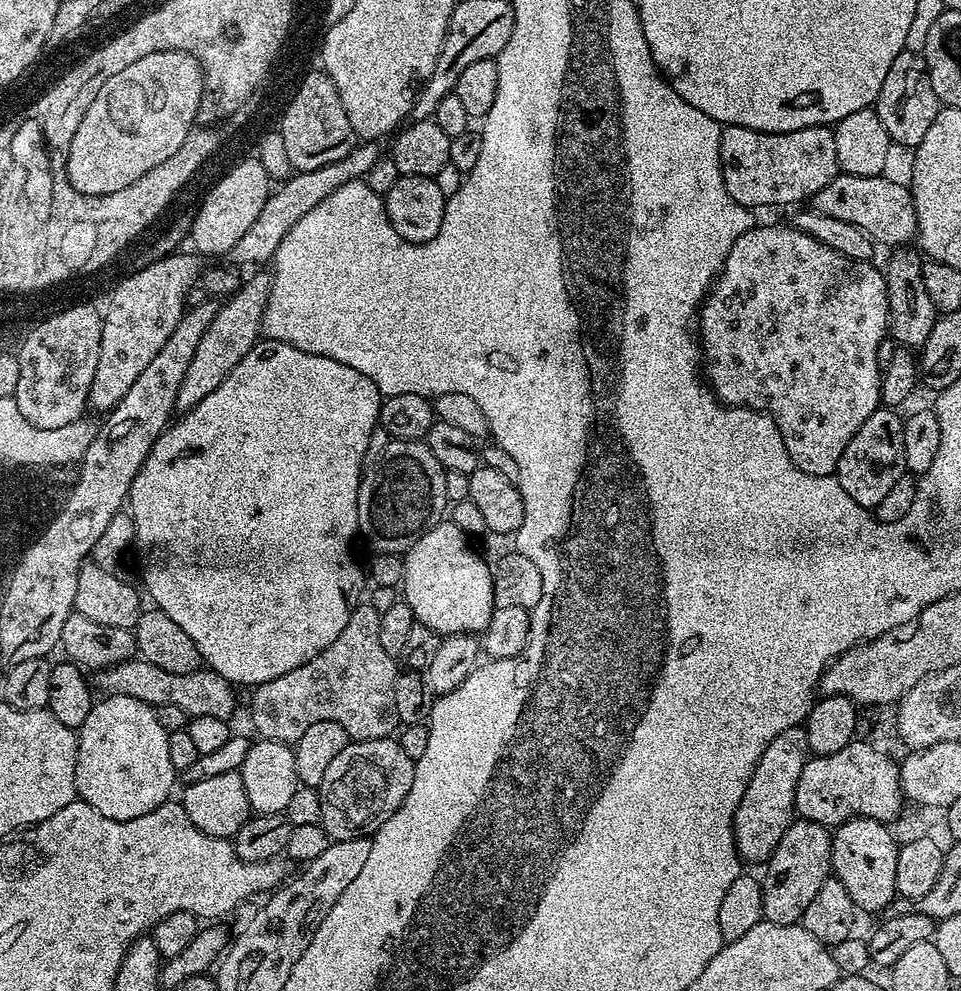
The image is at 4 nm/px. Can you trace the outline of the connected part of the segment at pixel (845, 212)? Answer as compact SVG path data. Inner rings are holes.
M840 172L812 196L810 208L811 211L826 214L826 218L842 218L842 222L851 222L877 245L908 246L918 236L911 187L890 182L882 175L859 176Z

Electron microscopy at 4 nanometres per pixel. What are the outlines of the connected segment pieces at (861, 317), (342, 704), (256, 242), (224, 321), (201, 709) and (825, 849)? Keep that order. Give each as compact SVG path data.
M753 226L749 232L742 234L738 238L738 242L734 242L734 246L730 246L730 250L726 254L726 262L720 275L716 277L705 301L698 309L698 339L702 349L702 364L706 369L706 383L717 400L722 404L729 405L734 408L753 408L755 412L767 412L772 417L772 421L778 426L778 430L782 434L782 442L786 442L786 450L790 454L790 458L794 462L794 466L798 466L798 470L802 470L811 476L831 476L835 473L838 462L842 458L842 450L846 450L846 446L850 446L850 438L854 438L854 434L862 426L862 422L866 422L866 418L870 418L870 414L874 414L876 408L881 407L880 403L880 378L882 370L878 366L878 346L889 335L888 330L888 287L884 281L883 271L879 267L875 268L875 263L867 260L851 260L842 254L838 254L838 250L834 250L830 246L826 246L822 242L818 242L818 238L814 238L805 232L799 232L794 226L788 228L760 228Z
M371 602L357 603L342 634L322 654L314 654L310 662L298 666L298 670L290 670L290 674L255 685L256 693L252 696L255 735L292 746L314 722L338 722L349 741L389 739L398 728L394 706L398 664L382 646L379 625L380 612L374 610Z
M360 142L350 150L350 154L346 154L346 158L338 158L338 162L330 162L330 166L309 170L307 174L289 175L277 187L281 188L277 192L275 189L269 195L266 206L262 206L262 214L254 218L254 226L250 226L250 230L246 230L242 238L238 238L238 246L234 246L228 252L227 263L232 266L264 263L267 265L275 257L282 238L290 234L298 218L310 214L310 210L314 210L314 206L318 206L318 202L322 202L330 194L334 194L338 186L346 186L346 182L354 182L358 178L367 177L370 166L374 166L374 162L382 155L380 146L376 142Z
M271 275L252 276L249 280L247 277L240 289L217 307L214 322L210 322L206 334L202 334L202 342L198 342L198 350L194 350L194 358L182 377L182 386L178 386L177 413L190 411L206 398L206 394L218 390L218 386L226 382L226 374L230 374L230 370L234 370L234 366L238 366L238 362L242 362L242 358L246 358L248 351L261 339L260 327L271 289Z
M133 658L109 668L99 669L95 676L95 687L99 691L101 688L104 696L129 696L153 706L178 706L181 710L186 710L189 718L205 716L231 721L232 711L236 708L237 689L226 678L211 670L190 674L170 674L150 662Z
M803 818L793 819L786 834L782 834L771 858L767 860L764 870L764 876L762 875L763 919L775 924L800 924L806 914L806 906L810 906L814 894L818 894L822 882L830 879L832 832L818 822L810 822Z

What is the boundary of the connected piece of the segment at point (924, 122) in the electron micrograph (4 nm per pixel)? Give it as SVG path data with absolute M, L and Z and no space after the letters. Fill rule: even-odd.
M903 51L894 58L874 107L893 144L912 149L920 145L942 107L940 99L934 94L934 86L930 86L930 74L921 53Z

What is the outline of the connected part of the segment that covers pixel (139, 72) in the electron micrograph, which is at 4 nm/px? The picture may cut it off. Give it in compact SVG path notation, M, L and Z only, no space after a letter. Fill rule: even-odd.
M162 50L146 54L146 58L138 58L138 62L130 62L126 70L114 74L114 78L98 90L98 98L90 102L90 110L82 114L82 122L70 143L67 183L86 196L110 195L126 190L130 182L138 182L138 178L154 170L154 166L162 166L162 162L166 162L166 158L186 142L186 134L199 113L203 93L204 69L188 52Z

